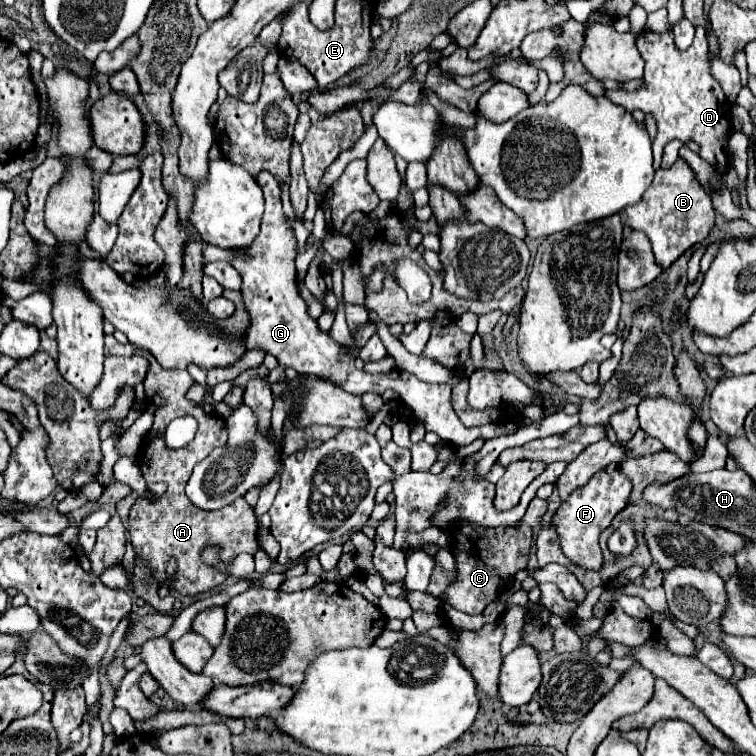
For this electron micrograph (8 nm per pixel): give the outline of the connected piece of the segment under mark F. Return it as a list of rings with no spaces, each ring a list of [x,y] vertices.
[[[618,468],[614,472],[596,472],[588,484],[576,488],[568,500],[564,500],[558,510],[552,516],[552,526],[560,538],[560,548],[562,554],[574,562],[576,566],[584,568],[584,570],[600,570],[604,564],[598,540],[600,540],[600,532],[606,530],[612,522],[612,518],[622,512],[628,506],[630,500],[630,492],[632,492],[632,482],[628,480],[628,476],[624,476]]]

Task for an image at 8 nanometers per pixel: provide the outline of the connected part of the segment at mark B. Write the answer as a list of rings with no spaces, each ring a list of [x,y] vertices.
[[[678,158],[668,170],[660,168],[640,204],[626,208],[626,224],[634,230],[642,230],[648,236],[656,262],[662,270],[668,270],[672,262],[682,256],[682,252],[702,242],[714,228],[714,222],[716,210],[712,206],[712,198],[700,186],[694,170],[684,158]]]

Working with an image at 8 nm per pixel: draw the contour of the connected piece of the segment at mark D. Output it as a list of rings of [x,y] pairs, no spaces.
[[[696,28],[694,42],[688,50],[678,50],[674,44],[672,30],[662,34],[658,32],[642,32],[636,36],[636,46],[640,56],[644,58],[644,76],[642,86],[634,92],[606,90],[604,96],[614,104],[622,104],[626,110],[642,110],[650,112],[656,118],[656,138],[652,142],[654,152],[654,170],[660,168],[662,150],[670,140],[696,142],[700,148],[700,156],[716,168],[720,178],[726,182],[726,174],[730,168],[728,156],[728,140],[726,132],[730,130],[730,104],[718,84],[718,80],[710,74],[708,64],[708,40],[704,28]]]

